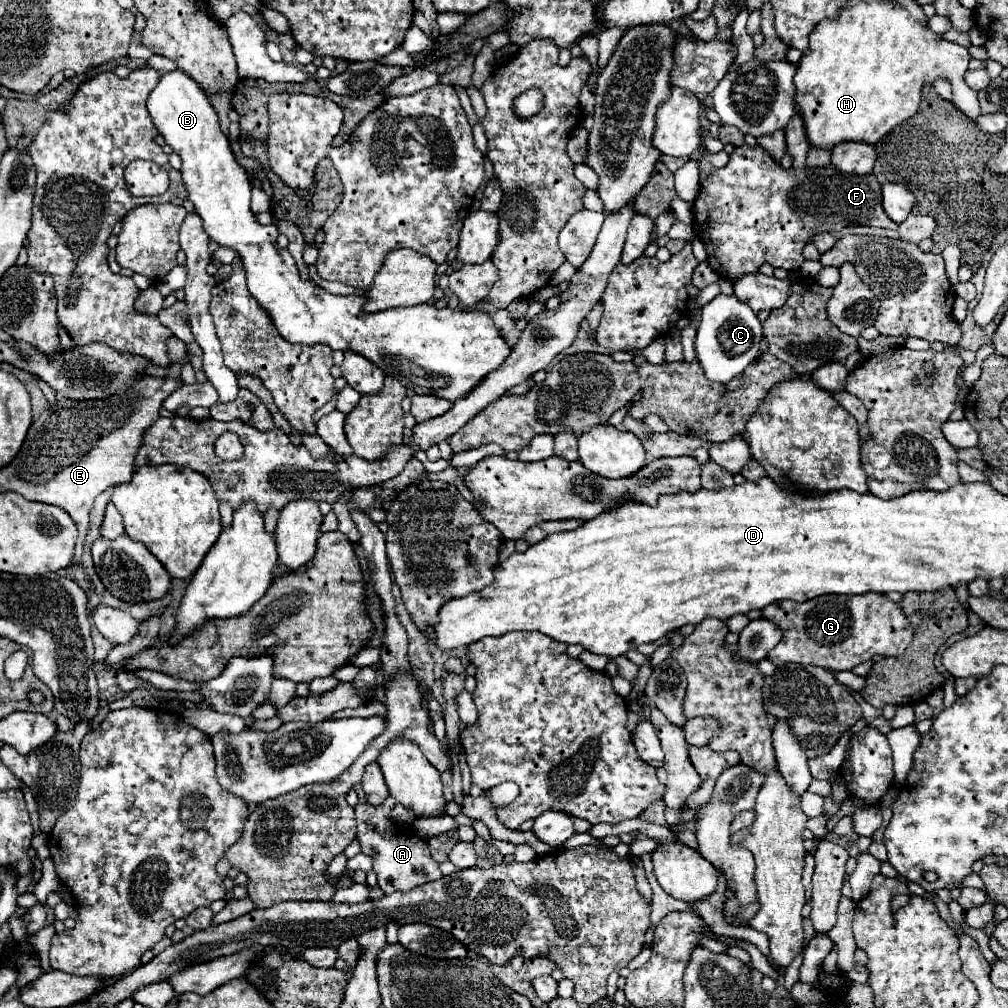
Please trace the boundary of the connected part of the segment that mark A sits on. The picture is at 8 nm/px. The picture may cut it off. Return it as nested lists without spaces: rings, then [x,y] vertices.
[[[387,796],[381,806],[373,806],[369,802],[359,802],[355,806],[357,820],[357,840],[361,842],[361,852],[373,858],[373,872],[377,874],[377,886],[385,892],[409,892],[419,884],[427,884],[443,878],[439,864],[431,858],[427,840],[415,836],[409,828],[399,828],[391,820],[391,810],[397,802]]]

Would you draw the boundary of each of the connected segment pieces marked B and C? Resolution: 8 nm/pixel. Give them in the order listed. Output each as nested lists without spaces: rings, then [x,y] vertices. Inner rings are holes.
[[[179,68],[163,74],[159,84],[151,90],[147,98],[147,110],[155,122],[157,132],[165,138],[165,144],[169,144],[173,152],[179,154],[183,160],[183,166],[181,166],[183,182],[187,186],[189,200],[193,202],[195,212],[203,220],[205,232],[217,244],[229,246],[239,252],[245,264],[249,292],[267,310],[275,328],[287,342],[329,344],[333,350],[353,350],[379,366],[385,360],[385,374],[395,376],[411,392],[433,394],[433,396],[441,396],[451,402],[467,396],[489,372],[497,370],[503,364],[503,360],[507,360],[507,356],[511,354],[511,348],[505,342],[503,334],[493,324],[491,316],[483,310],[451,310],[451,308],[435,308],[431,304],[419,304],[411,308],[393,308],[393,310],[367,314],[363,312],[363,304],[365,304],[363,296],[357,296],[357,294],[335,296],[335,294],[329,294],[317,288],[313,282],[303,282],[299,278],[295,260],[289,254],[289,250],[279,250],[275,244],[275,238],[279,236],[277,228],[273,224],[261,226],[259,222],[255,222],[255,216],[249,208],[249,200],[251,200],[249,178],[245,170],[235,162],[233,152],[229,148],[229,140],[219,128],[217,114],[213,106],[209,104],[205,90],[189,74],[181,72]]]
[[[719,294],[709,306],[702,308],[701,322],[695,338],[695,356],[705,376],[711,382],[727,384],[731,378],[743,372],[761,354],[763,326],[751,306],[743,304],[735,294]],[[719,336],[719,342],[717,342]]]

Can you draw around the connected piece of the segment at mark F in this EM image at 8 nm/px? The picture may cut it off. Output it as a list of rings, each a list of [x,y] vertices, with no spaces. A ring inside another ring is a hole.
[[[759,144],[739,146],[729,156],[729,164],[715,170],[701,182],[701,192],[693,202],[693,230],[697,238],[705,242],[707,262],[713,272],[735,282],[745,274],[757,274],[761,264],[771,264],[773,268],[799,270],[803,264],[803,246],[811,242],[811,236],[819,232],[835,232],[845,226],[875,226],[891,228],[897,224],[885,214],[881,204],[881,184],[873,174],[855,176],[835,170],[835,166],[823,168],[781,168],[771,160],[769,152]]]

